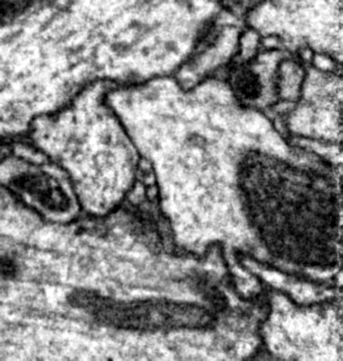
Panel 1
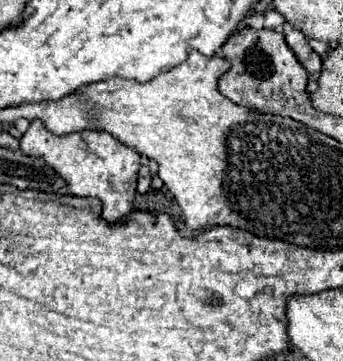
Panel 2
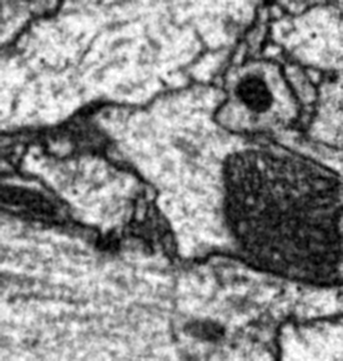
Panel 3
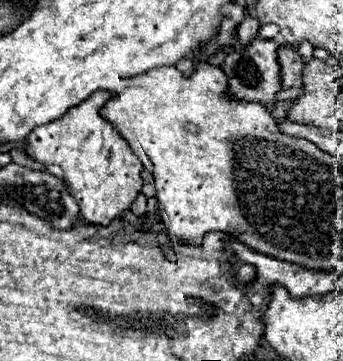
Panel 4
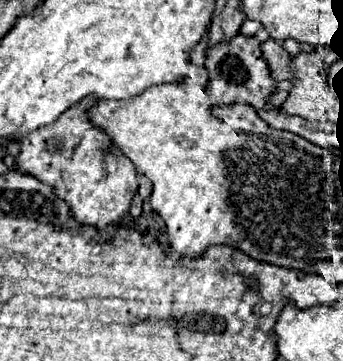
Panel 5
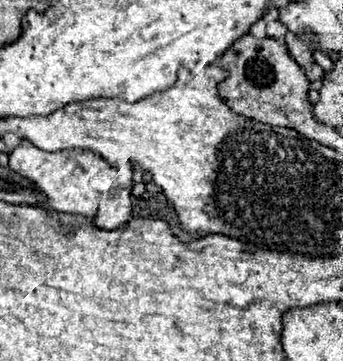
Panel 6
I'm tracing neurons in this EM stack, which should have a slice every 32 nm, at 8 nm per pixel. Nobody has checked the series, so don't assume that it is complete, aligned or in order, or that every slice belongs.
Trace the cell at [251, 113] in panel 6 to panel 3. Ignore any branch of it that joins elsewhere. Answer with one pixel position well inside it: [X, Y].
[259, 101]

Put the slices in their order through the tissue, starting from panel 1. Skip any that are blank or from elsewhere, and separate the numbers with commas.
1, 4, 5, 3, 2, 6

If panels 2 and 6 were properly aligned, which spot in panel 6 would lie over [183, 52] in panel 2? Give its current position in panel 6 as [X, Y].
[175, 72]

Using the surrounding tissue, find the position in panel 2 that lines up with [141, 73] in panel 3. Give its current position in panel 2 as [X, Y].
[143, 46]

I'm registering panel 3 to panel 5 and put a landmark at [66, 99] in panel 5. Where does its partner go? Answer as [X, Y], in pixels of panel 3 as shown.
[75, 101]

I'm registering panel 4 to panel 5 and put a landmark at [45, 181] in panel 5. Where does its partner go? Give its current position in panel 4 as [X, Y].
[49, 176]

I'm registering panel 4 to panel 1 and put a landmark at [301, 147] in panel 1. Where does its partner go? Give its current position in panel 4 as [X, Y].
[299, 137]

